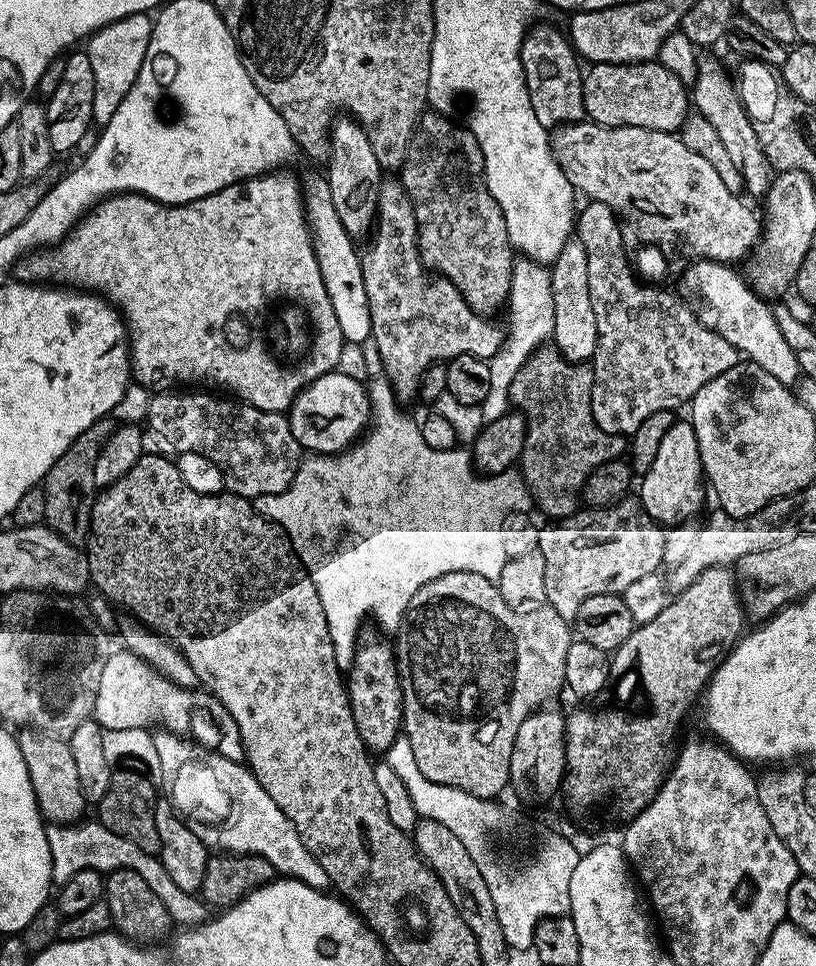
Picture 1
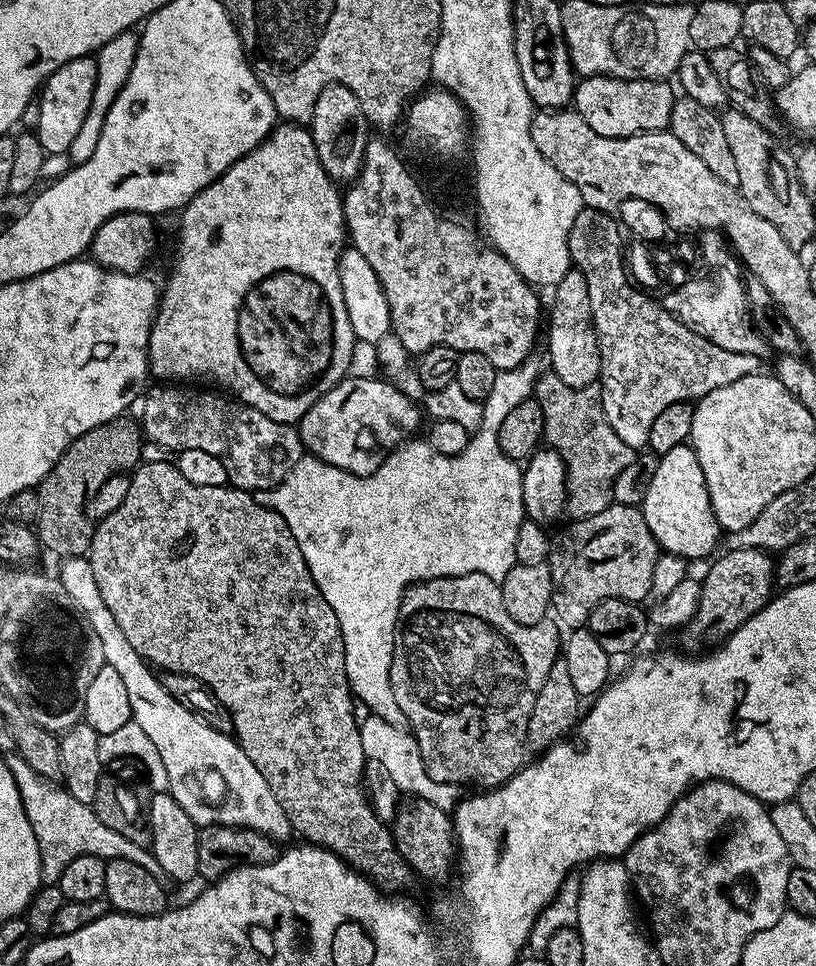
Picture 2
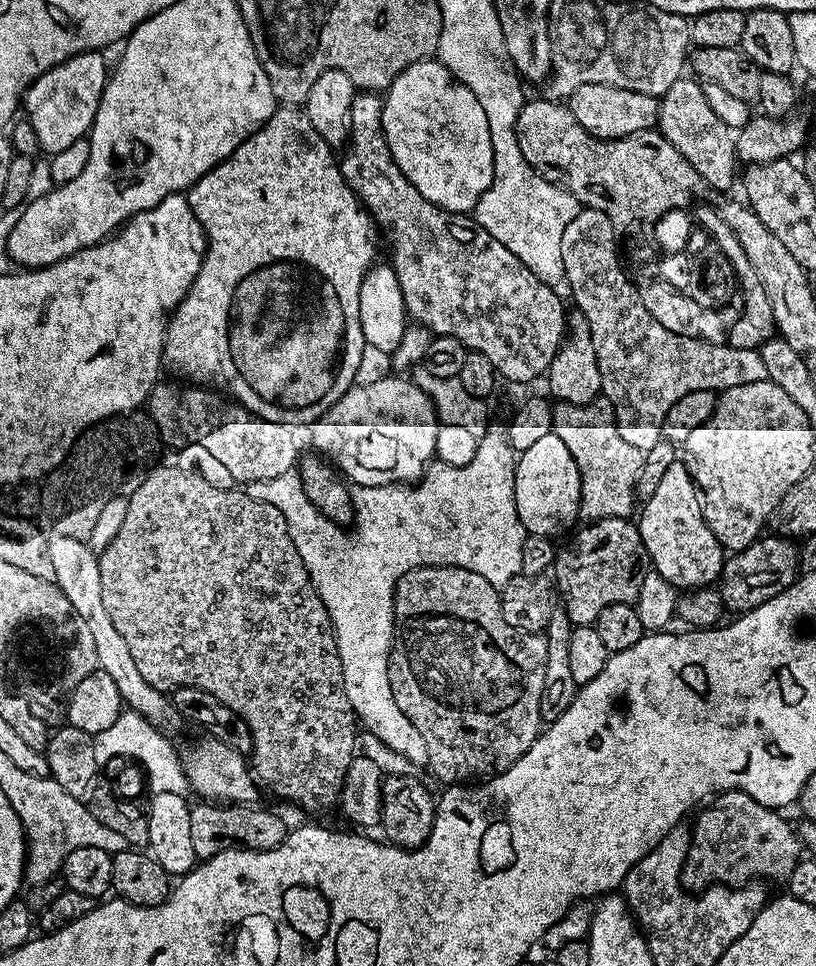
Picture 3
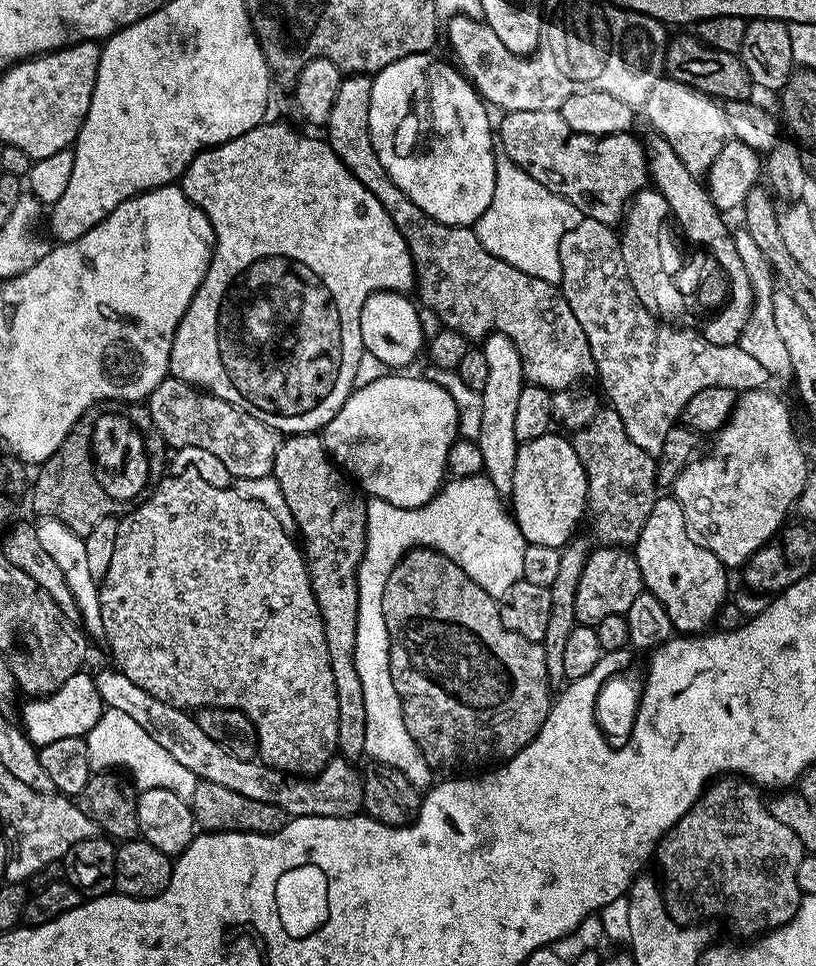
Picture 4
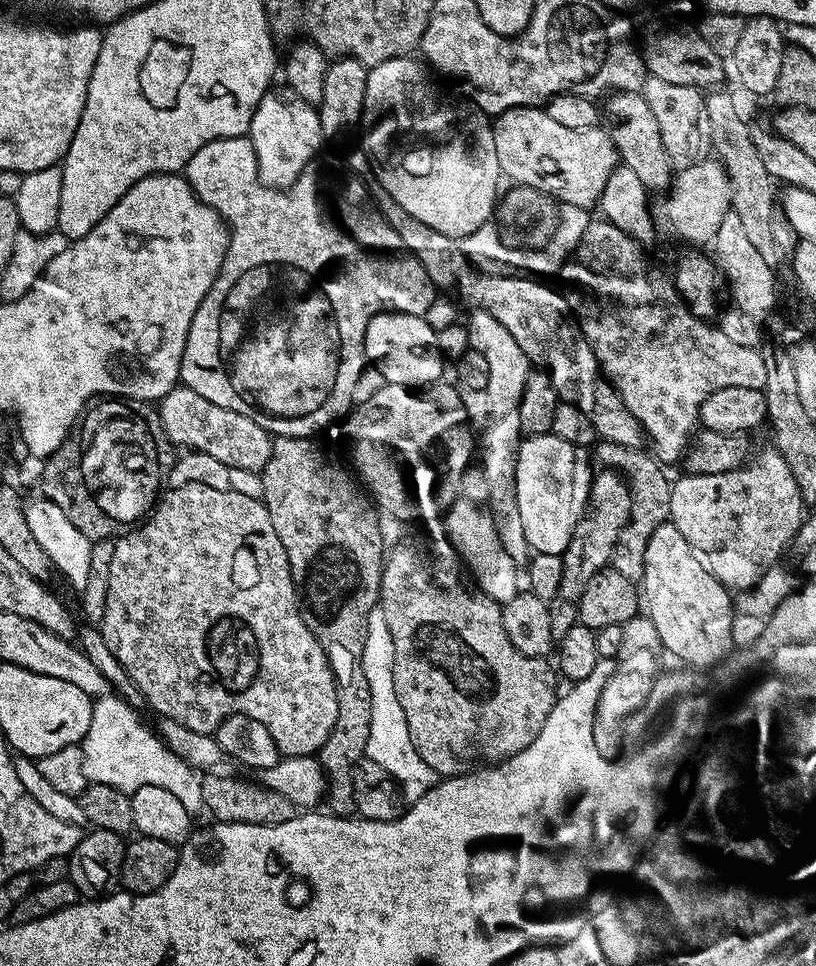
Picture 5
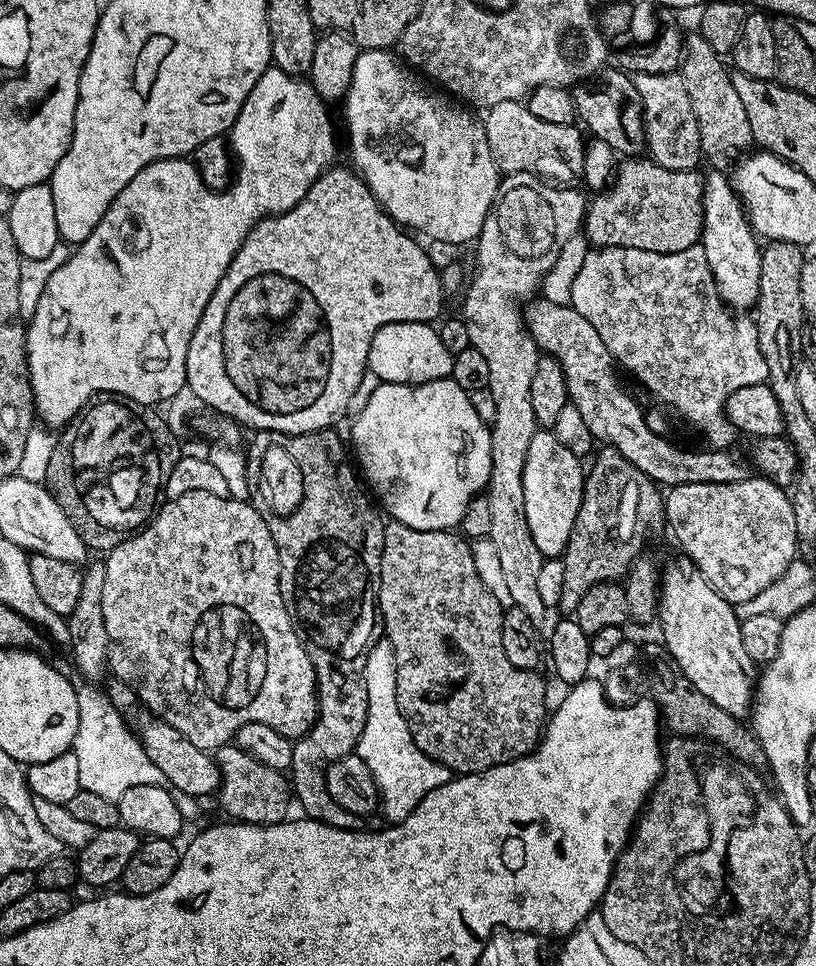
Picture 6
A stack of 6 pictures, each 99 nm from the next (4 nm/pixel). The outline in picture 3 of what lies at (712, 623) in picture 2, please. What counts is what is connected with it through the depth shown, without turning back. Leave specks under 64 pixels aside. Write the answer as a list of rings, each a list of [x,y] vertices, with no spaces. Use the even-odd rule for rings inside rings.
[[[764,534],[750,546],[740,552],[731,553],[725,559],[724,569],[720,571],[718,593],[729,613],[743,614],[782,594],[782,590],[786,590],[795,582],[799,572],[799,547],[789,537]]]

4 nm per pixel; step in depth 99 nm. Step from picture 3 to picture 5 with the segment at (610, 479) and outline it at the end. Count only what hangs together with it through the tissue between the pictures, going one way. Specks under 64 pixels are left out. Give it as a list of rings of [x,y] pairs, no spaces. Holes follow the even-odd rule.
[[[609,442],[597,443],[594,451],[596,451],[595,459],[600,459],[605,469],[619,472],[628,481],[632,499],[630,518],[614,546],[610,566],[618,570],[622,578],[630,578],[633,582],[643,581],[646,542],[650,542],[650,534],[654,534],[654,530],[658,530],[658,526],[664,524],[670,517],[670,494],[673,481],[668,480],[667,474],[664,473],[667,472],[665,465],[661,464],[649,451],[618,446]]]

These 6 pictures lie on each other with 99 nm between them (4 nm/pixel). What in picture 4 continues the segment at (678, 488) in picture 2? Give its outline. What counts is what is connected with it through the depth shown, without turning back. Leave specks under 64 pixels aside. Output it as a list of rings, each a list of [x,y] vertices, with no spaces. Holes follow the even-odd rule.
[[[664,494],[657,499],[646,526],[642,526],[634,555],[645,589],[662,602],[677,633],[700,634],[715,621],[730,592],[729,573],[724,563],[690,531],[675,495]]]

